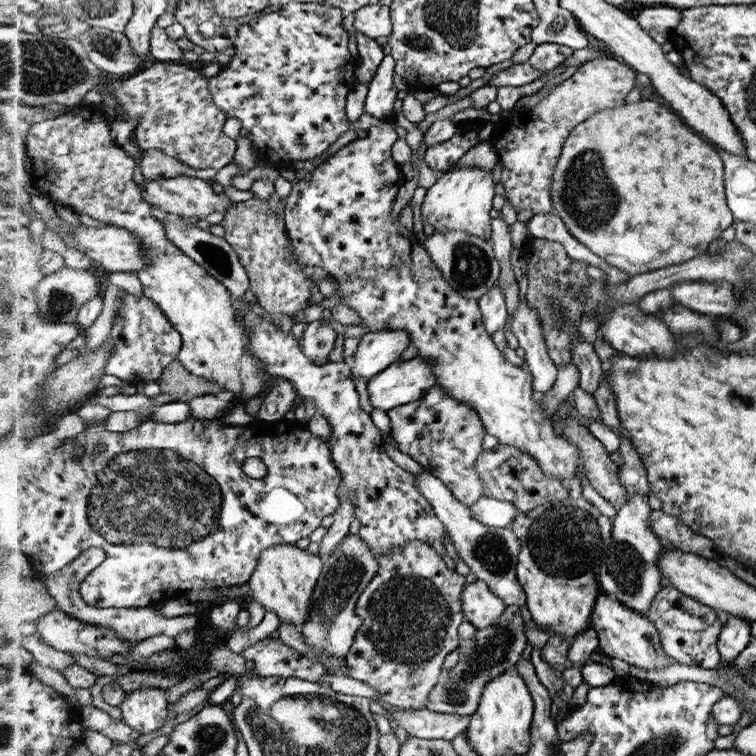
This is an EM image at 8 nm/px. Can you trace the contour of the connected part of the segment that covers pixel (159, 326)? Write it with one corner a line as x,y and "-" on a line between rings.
127,292
119,317
113,330
114,354
107,365
107,374
117,376
132,384
149,380
160,382
167,368
176,360
184,348
183,334
168,318
162,306
146,294
139,296

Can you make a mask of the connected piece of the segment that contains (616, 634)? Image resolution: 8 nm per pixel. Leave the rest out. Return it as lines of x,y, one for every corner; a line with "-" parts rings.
607,595
596,598
596,606
591,614
591,626
597,632
599,640
598,651
609,658
620,658
631,666
654,670
666,668
672,664
672,658
663,649
662,637
659,629
649,617
626,607
622,603
614,602

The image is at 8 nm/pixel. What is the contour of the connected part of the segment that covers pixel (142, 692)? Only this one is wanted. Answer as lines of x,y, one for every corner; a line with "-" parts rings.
142,687
130,691
120,707
125,721
142,734
162,730
171,718
171,702
164,688

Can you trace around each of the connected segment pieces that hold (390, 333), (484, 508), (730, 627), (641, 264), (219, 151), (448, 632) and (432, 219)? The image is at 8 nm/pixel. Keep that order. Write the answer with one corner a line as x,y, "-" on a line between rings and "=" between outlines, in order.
386,329
367,332
359,339
359,345
349,363
352,377
360,376
367,382
400,359
409,346
409,334
405,330
=
490,496
480,498
469,508
473,520
490,528
510,528
518,512
514,504
=
731,616
723,625
717,647
720,653
720,664
731,664
738,653
753,640
750,636
751,620
=
640,100
636,103
624,103
622,106
600,110
583,124
576,126
576,134
568,138
568,146
564,146
564,158
560,159
560,166
555,166
551,184
551,198
554,200
554,213
558,214
566,226
566,230
572,234
578,242
589,248
595,255
604,259
610,266
616,266
628,275
650,273
669,266
680,265
688,260
705,254
710,242
718,239
718,236
734,225
735,217
730,206
726,206
724,196
724,168
722,160
716,154
716,150
706,144
700,136
696,136
688,126
684,126
682,118
670,112
668,108
652,100
=
154,61
148,68
123,80
122,83
122,87
116,90
118,108
124,110
125,119
129,121
140,119
134,137
141,148
144,148
144,152
149,148
150,150
160,148
163,152
200,170
208,170
208,168
222,170
235,161
239,143
225,132
229,116
213,97
211,79
205,77
200,69
190,69
177,63
=
411,541
392,554
377,554
378,572
366,585
355,606
355,614
361,618
350,650
345,656
348,676
374,687
382,700
392,706
424,709
431,690
440,681
443,662
447,654
458,648
458,626
464,622
462,595
464,577
452,572
430,544
=
461,166
461,168
452,168
442,174
439,174
437,181
427,189
426,195
420,207
420,216
424,224
430,224
433,232
447,232
455,230
456,232
467,232
468,234
480,235
484,238
492,235
490,211
492,209
492,199
494,198
494,188
498,183
494,183
492,170
483,170
478,166

